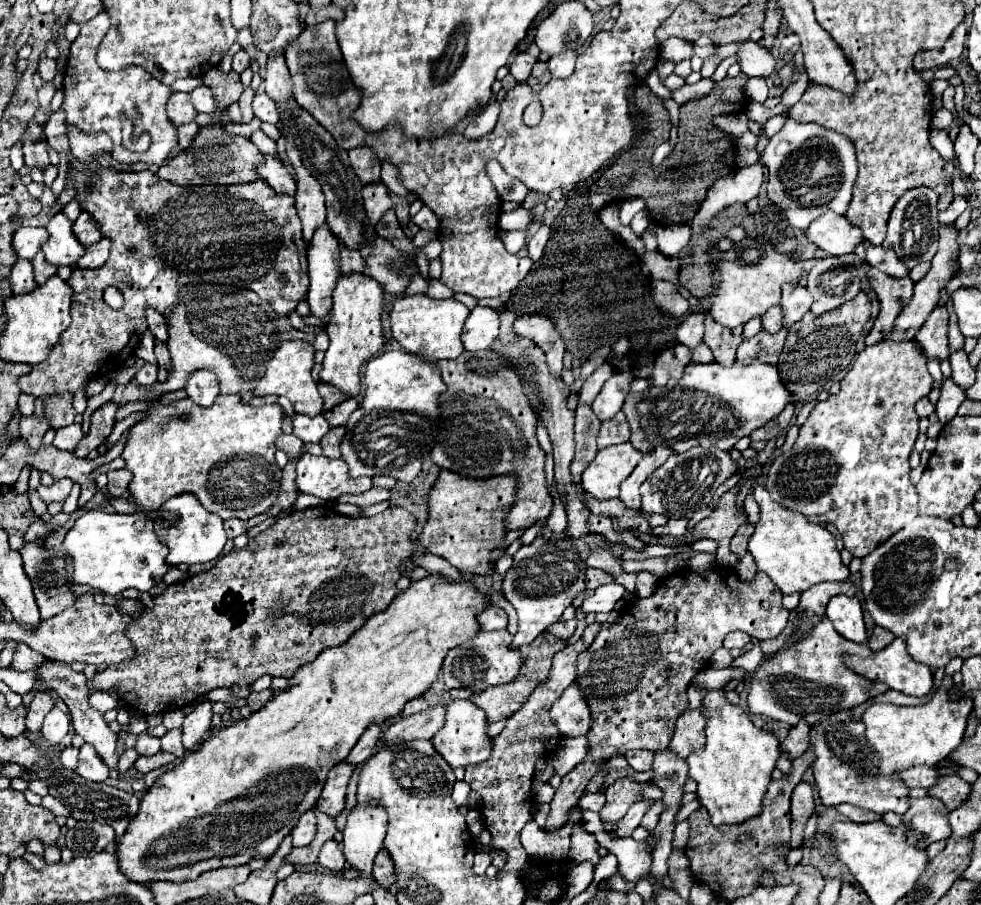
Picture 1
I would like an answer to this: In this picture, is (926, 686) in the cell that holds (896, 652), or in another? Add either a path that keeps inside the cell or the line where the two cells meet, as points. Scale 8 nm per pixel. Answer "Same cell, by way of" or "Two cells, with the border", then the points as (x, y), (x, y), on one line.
Same cell, by way of (898, 671)

